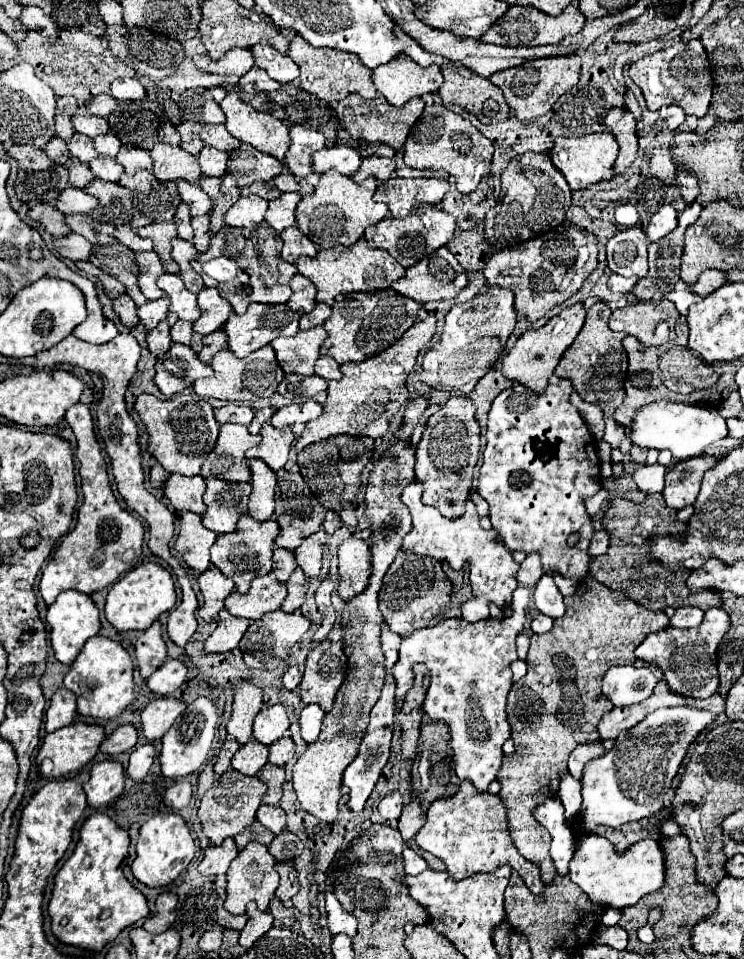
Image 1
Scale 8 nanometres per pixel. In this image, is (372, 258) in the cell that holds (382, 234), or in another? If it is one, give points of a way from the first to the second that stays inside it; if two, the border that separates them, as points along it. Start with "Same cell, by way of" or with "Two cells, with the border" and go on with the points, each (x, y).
Two cells, with the border (364, 238), (371, 247), (384, 249), (387, 253), (390, 253), (406, 270)

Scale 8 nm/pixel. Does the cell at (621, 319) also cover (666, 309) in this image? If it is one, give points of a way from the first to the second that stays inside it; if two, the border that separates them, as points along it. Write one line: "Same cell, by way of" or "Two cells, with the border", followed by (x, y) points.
Same cell, by way of (644, 317)

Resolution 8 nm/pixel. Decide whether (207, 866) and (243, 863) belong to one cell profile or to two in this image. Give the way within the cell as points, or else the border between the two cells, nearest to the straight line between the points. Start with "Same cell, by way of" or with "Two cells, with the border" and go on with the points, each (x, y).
Two cells, with the border (226, 874), (228, 868), (230, 867), (230, 864), (233, 862), (233, 859), (235, 859), (235, 857), (237, 857), (237, 855), (239, 854), (239, 850)

